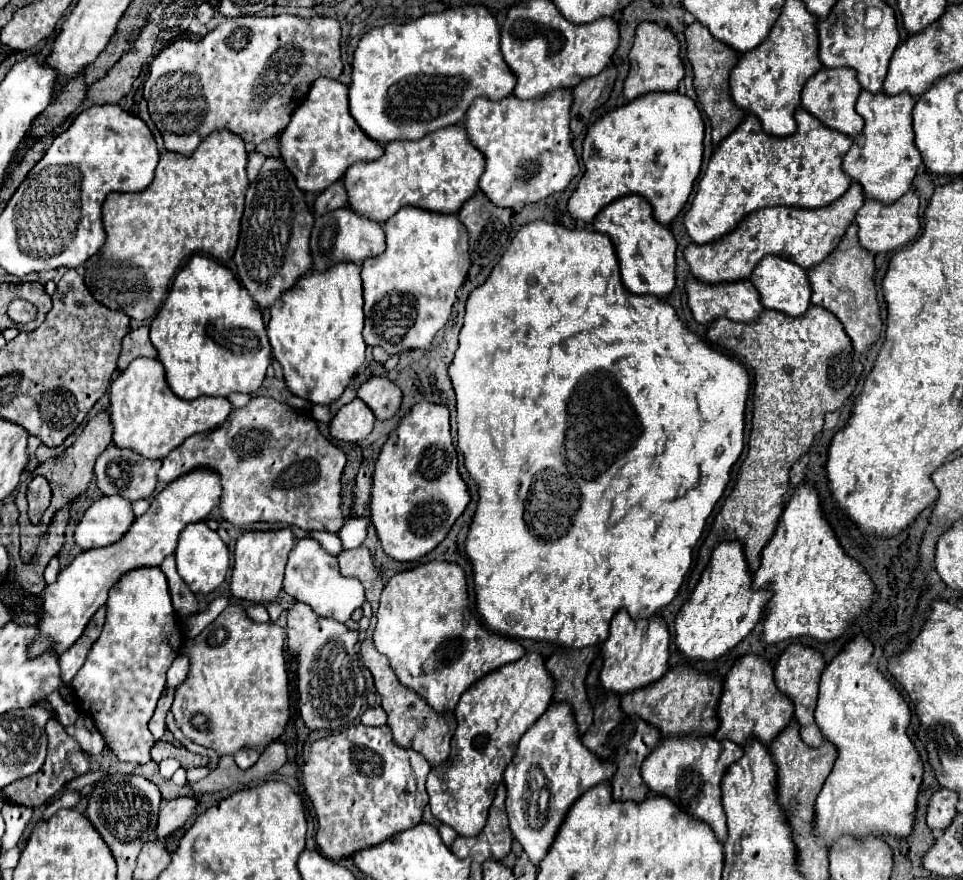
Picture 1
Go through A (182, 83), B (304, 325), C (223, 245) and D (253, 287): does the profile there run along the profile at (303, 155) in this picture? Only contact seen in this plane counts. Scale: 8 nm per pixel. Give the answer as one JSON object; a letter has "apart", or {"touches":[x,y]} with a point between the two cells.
{"A":{"touches":[304,99]},"B":"apart","C":"apart","D":{"touches":[291,172]}}

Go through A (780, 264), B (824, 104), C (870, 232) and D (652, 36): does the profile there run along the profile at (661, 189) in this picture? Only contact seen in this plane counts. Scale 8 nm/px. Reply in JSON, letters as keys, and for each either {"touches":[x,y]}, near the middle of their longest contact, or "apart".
{"A":"apart","B":"apart","C":"apart","D":{"touches":[650,92]}}

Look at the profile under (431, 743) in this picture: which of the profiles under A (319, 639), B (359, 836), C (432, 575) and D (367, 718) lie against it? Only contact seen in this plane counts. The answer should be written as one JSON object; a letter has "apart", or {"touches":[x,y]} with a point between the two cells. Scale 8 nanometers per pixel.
{"A":{"touches":[361,661]},"B":{"touches":[408,747]},"C":{"touches":[398,678]},"D":{"touches":[384,712]}}

